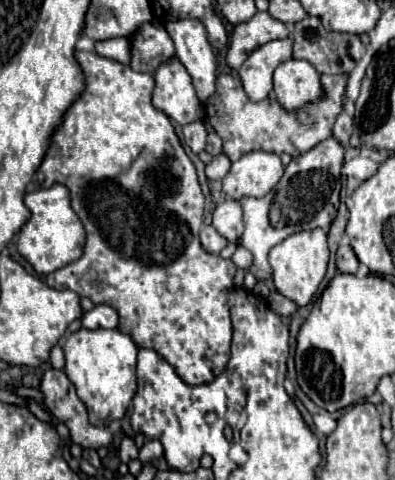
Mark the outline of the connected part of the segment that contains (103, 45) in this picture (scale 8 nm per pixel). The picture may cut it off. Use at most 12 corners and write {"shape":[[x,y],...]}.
{"shape":[[111,38],[95,44],[97,52],[121,64],[131,62],[131,42]]}

